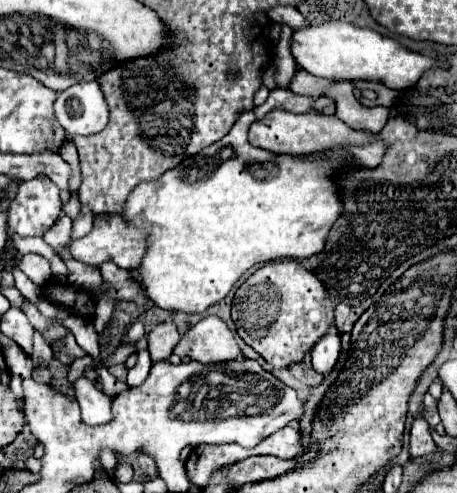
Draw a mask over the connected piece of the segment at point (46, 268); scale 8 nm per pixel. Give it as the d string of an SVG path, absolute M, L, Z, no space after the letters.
M36 253L24 255L19 261L19 268L38 286L42 286L50 278L50 262Z

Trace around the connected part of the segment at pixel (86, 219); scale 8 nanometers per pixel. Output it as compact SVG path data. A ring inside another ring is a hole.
M82 206L82 214L74 220L74 226L72 226L72 238L80 238L92 230L92 216L94 214L90 214L90 208Z

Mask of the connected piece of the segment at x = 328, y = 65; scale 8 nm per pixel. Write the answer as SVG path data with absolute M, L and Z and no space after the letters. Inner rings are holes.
M324 22L320 26L306 26L298 32L294 32L292 36L292 56L298 62L300 68L312 72L314 76L322 76L322 78L332 78L332 80L368 80L368 82L382 82L388 88L400 90L400 88L408 88L414 86L418 82L418 78L422 76L424 70L432 68L436 64L434 58L416 54L406 50L398 40L386 38L370 28L358 28L352 26L348 22Z

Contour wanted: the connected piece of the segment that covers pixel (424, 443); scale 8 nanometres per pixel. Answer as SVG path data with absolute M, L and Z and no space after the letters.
M422 414L414 418L412 430L410 430L410 456L424 456L436 452L436 444L430 436L430 426Z

